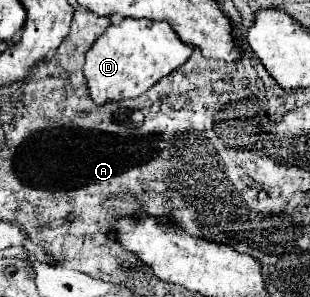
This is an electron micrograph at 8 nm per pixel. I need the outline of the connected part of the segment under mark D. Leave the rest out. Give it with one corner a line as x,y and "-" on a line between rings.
124,18
116,26
108,26
104,34
90,46
84,62
84,76
90,98
102,106
126,98
142,96
160,78
182,66
192,54
172,28
164,28
164,22
148,22

